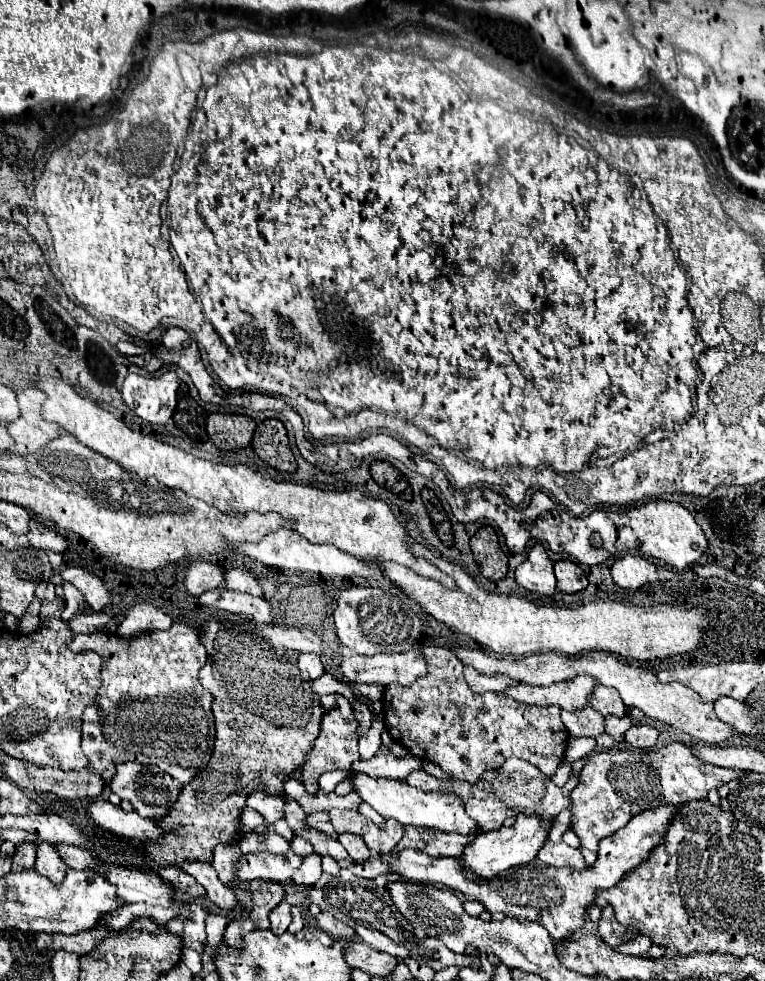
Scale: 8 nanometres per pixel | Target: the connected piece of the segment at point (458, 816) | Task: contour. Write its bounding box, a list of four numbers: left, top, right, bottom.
[352,773,480,835]

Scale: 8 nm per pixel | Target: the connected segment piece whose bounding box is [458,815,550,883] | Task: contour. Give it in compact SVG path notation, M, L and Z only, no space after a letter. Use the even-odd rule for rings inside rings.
M518 815L514 827L500 827L496 831L480 833L474 841L470 841L470 845L466 845L466 849L462 851L462 857L458 857L460 865L462 865L464 873L470 875L470 879L476 879L478 883L488 883L498 873L502 873L510 867L530 863L536 857L536 853L540 851L540 847L548 841L548 831L550 831L550 827L540 827L538 817Z

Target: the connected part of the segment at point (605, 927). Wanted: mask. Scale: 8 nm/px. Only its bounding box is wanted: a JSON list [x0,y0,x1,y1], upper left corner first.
[598,907,636,947]

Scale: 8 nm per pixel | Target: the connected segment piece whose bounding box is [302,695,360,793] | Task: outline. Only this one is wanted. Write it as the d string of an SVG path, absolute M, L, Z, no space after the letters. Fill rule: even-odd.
M338 695L338 709L334 711L328 711L322 719L322 725L320 725L320 735L318 739L314 741L314 749L310 751L308 755L308 763L306 767L302 769L302 785L308 793L316 793L320 787L318 787L318 777L324 773L324 771L334 771L334 769L340 769L340 771L348 771L350 765L360 759L360 753L358 753L358 721L354 721L354 713L352 713L352 705L348 703L348 699L344 699L342 695Z

